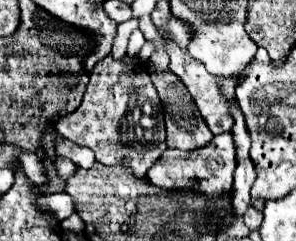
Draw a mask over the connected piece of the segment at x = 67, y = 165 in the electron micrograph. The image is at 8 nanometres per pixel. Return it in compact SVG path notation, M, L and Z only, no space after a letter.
M59 158L59 160L56 160L55 165L57 166L59 176L65 178L65 180L73 176L77 170L77 166L69 159Z

